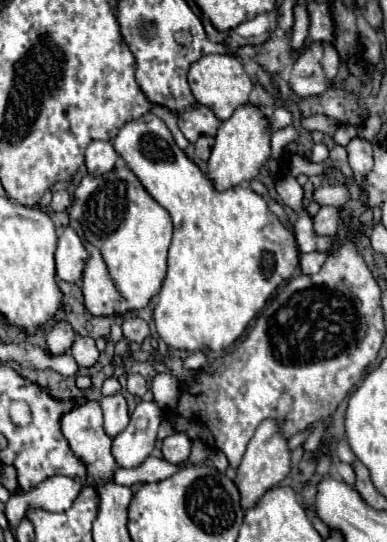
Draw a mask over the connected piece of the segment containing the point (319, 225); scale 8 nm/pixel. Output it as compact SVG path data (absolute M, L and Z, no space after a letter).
M320 207L318 215L314 217L314 231L320 237L326 237L330 233L338 233L340 225L340 213L336 207Z

